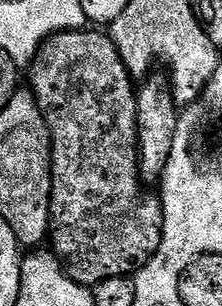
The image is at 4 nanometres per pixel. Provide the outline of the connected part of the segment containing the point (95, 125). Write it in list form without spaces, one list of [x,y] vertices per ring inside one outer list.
[[[81,29],[78,31],[60,31],[45,39],[35,59],[30,64],[32,71],[32,96],[38,101],[38,109],[48,126],[52,138],[52,196],[50,197],[50,250],[60,260],[69,279],[76,283],[95,285],[107,278],[122,278],[135,276],[140,268],[145,267],[152,259],[162,241],[162,225],[164,224],[164,210],[160,204],[159,194],[152,195],[140,178],[140,150],[138,149],[138,129],[136,128],[136,92],[133,76],[129,75],[118,49],[112,43],[111,34],[104,35],[100,29]]]

